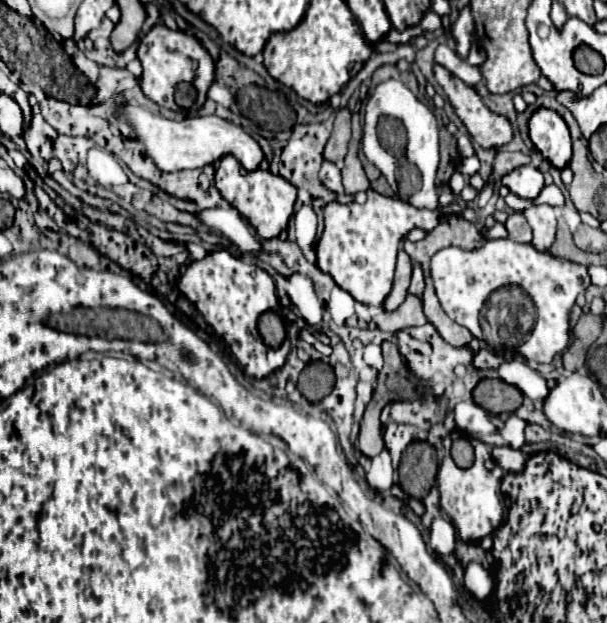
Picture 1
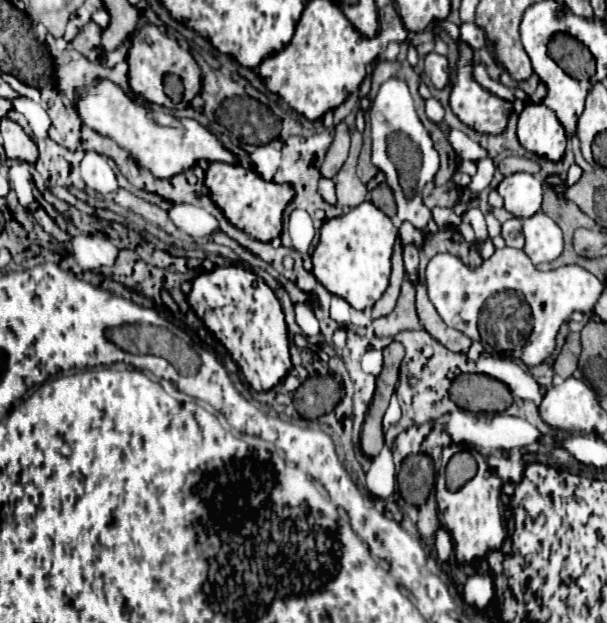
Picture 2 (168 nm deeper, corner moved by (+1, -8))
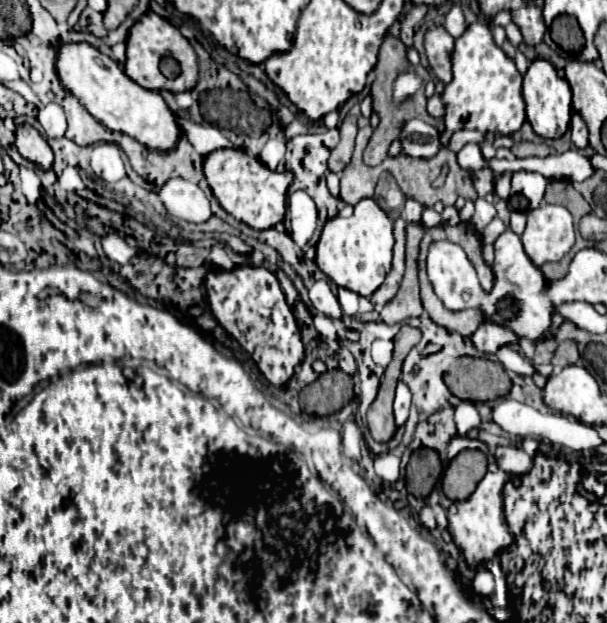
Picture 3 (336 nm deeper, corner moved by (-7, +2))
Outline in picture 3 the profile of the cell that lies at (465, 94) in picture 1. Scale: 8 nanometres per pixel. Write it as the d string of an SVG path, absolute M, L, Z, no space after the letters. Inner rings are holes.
M442 26L428 30L426 56L428 56L430 68L444 84L448 84L452 80L452 62L450 62L452 50L454 50L454 38Z

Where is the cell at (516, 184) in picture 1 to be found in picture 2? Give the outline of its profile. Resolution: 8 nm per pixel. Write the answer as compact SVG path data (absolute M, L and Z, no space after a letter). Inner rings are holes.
M512 174L498 184L498 194L504 198L504 208L516 218L530 218L542 204L542 182L532 174Z

